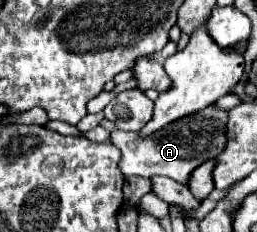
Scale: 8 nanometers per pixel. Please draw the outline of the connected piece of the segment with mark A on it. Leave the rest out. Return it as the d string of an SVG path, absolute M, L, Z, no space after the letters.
M207 107L189 115L187 119L179 119L179 123L169 123L167 127L143 137L137 131L111 131L109 141L121 151L119 167L125 177L155 177L165 175L179 183L187 183L191 171L201 163L213 159L223 151L225 145L225 129L227 129L227 111L219 111Z

